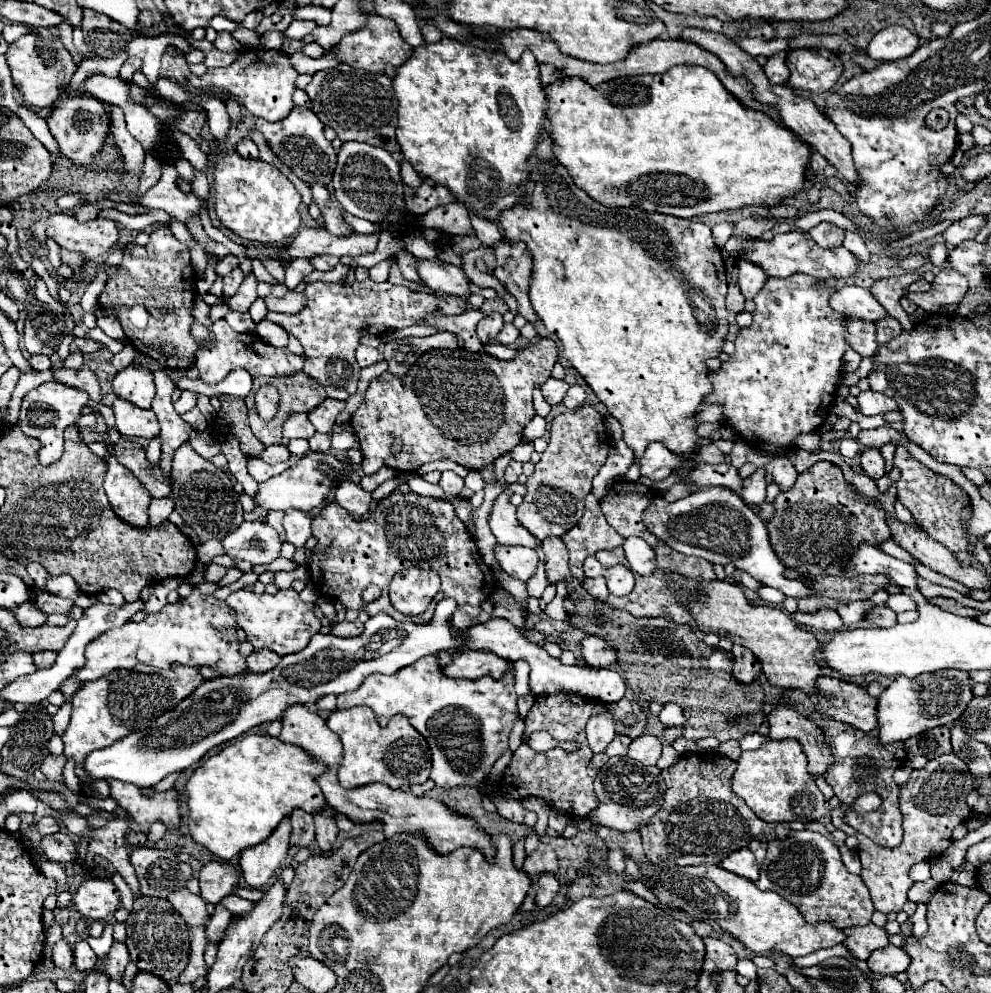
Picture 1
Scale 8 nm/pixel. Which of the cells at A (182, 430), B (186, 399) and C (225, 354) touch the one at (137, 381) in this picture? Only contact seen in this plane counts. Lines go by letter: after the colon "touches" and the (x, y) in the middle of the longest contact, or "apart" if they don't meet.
A: touches (154, 389)
B: apart
C: apart

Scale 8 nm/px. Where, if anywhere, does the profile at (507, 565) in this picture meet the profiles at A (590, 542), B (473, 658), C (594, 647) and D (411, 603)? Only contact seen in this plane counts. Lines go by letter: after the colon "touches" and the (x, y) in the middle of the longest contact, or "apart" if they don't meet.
A: apart
B: apart
C: apart
D: apart

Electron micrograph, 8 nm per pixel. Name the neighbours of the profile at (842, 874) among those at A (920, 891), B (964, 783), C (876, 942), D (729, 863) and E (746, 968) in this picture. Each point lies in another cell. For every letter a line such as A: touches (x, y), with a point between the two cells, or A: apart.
A: apart
B: touches (867, 890)
C: touches (857, 925)
D: touches (758, 873)
E: apart

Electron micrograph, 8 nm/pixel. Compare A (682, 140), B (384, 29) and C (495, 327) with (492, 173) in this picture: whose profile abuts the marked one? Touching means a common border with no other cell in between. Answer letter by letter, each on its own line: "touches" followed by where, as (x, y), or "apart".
A: touches (546, 106)
B: touches (404, 60)
C: apart

